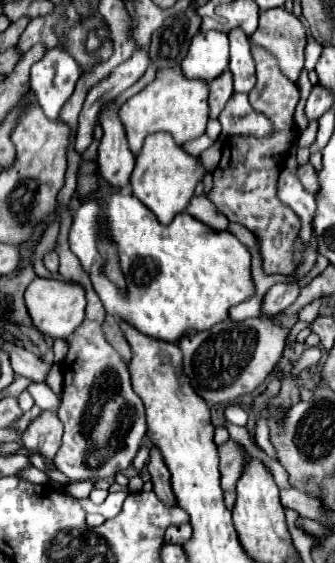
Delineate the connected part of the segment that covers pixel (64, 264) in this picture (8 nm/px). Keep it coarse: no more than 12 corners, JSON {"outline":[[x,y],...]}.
{"outline":[[59,192],[59,274],[87,292],[69,340],[55,456],[71,482],[127,470],[147,434],[127,364],[105,340],[105,308],[69,250]]}

